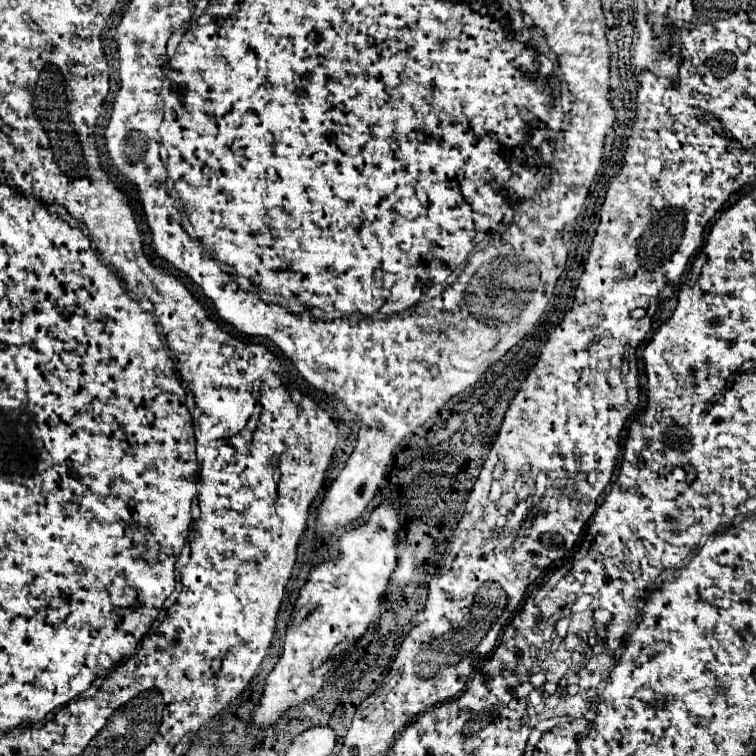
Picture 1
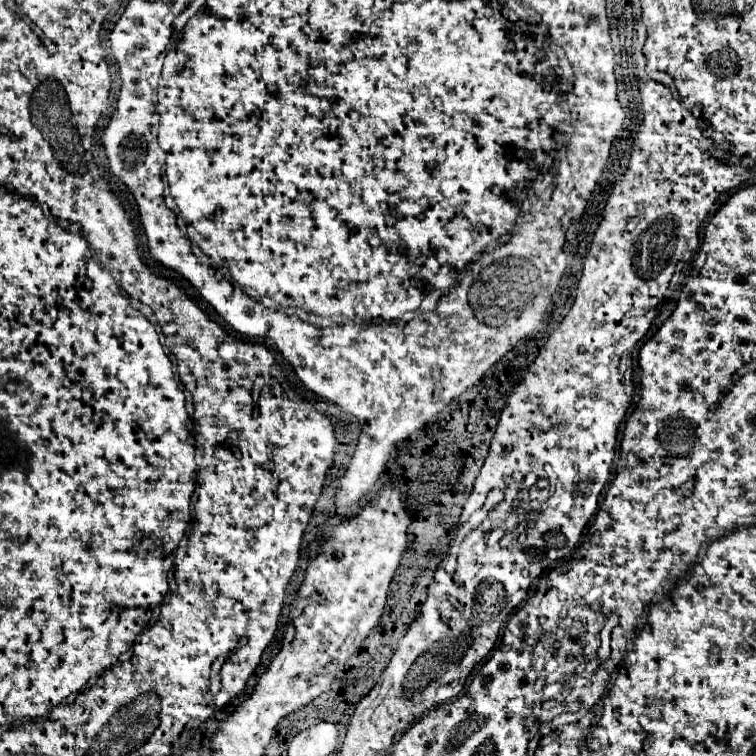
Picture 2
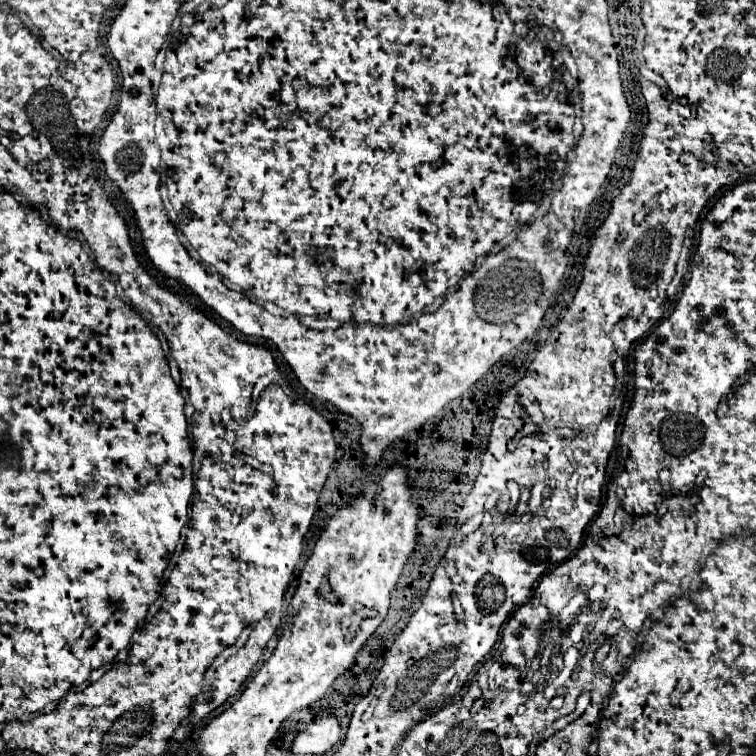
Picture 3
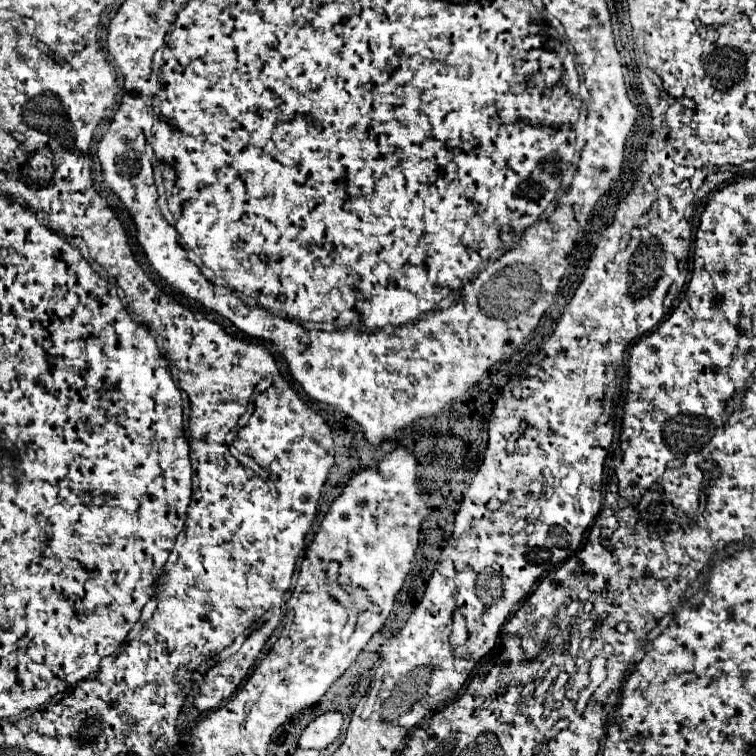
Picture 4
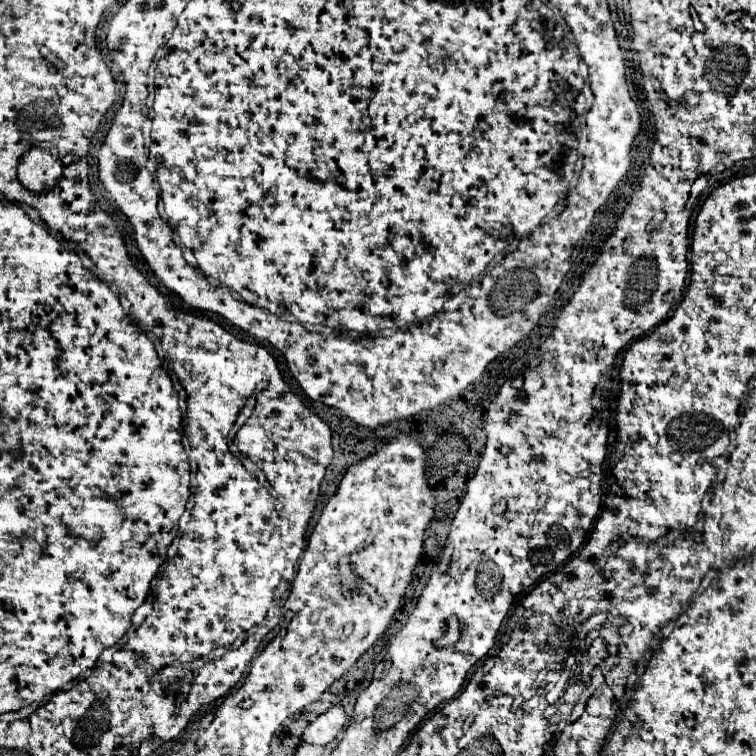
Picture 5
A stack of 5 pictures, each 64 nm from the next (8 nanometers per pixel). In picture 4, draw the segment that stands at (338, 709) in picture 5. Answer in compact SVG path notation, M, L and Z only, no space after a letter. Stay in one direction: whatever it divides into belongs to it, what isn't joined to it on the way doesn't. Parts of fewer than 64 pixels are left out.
M336 710L326 712L322 716L318 716L314 722L310 722L298 744L300 748L316 748L316 750L324 750L326 746L330 746L342 732L342 724L344 724L344 716Z

